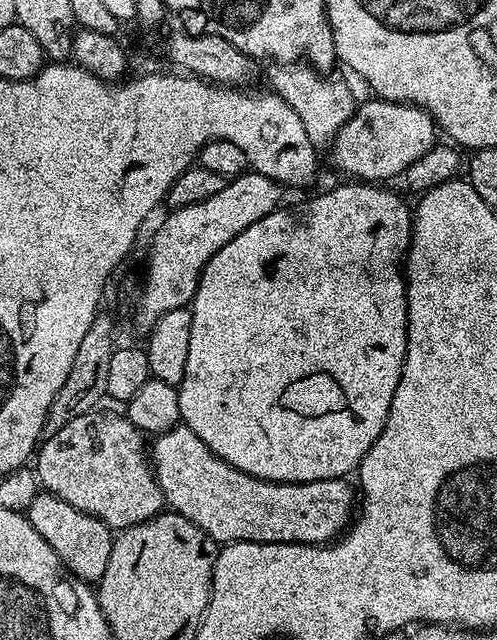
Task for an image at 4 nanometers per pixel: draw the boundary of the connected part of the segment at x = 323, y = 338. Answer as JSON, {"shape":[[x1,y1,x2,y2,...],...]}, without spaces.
{"shape":[[349,185,353,186,337,186,334,190,327,191,326,194,317,194,314,198,309,198,306,202,301,202,298,206,291,207,290,210,285,210,286,208,272,210,270,214,263,216,263,220,259,220,255,224,251,224,251,228,239,232,239,236,235,236,235,240,223,244,223,248,219,248,219,252,215,252,215,256,211,256,211,260,205,266,205,271,201,274,197,291,191,303,193,315,191,316,191,345,187,351,187,372,183,372,183,380,180,386,177,387,181,422,187,428,191,428,191,432,195,432,195,436,199,436,199,440,203,440,203,444,207,444,207,448,211,448,211,452,215,452,215,456,227,460,227,464,239,468,239,472,247,472,251,476,262,478,268,482,314,482,315,480,345,478,352,475,357,467,360,466,363,456,367,456,371,444,375,444,375,440,379,440,379,436,387,424,387,416,391,412,391,396,395,396,395,388,399,388,399,376,403,372,405,351,409,348,409,335,407,333,409,328,409,305,405,295,403,263,405,255,409,253,411,206,410,203,405,203,395,191,385,190,389,188,384,185]]}

